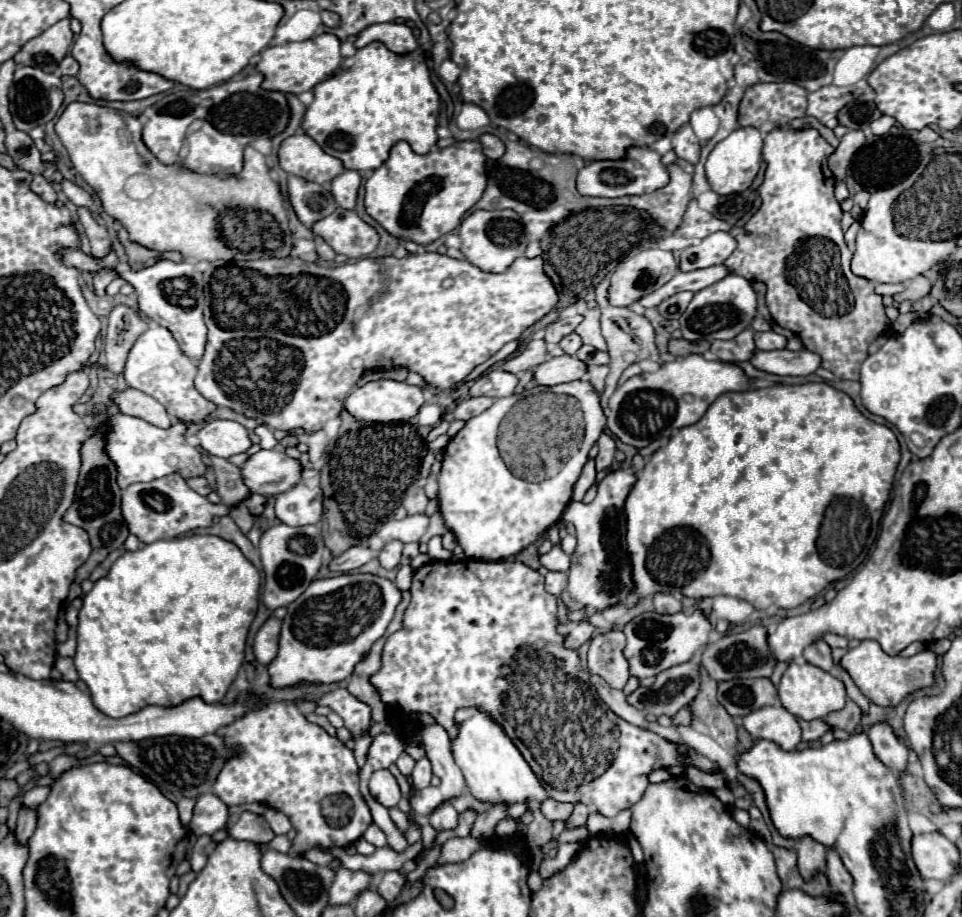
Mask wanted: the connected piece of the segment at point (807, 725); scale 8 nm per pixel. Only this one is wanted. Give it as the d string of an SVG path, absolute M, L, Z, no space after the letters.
M798 720L798 724L802 728L802 740L806 740L806 742L818 740L826 730L830 730L828 724L824 724L824 720L810 720L810 722Z

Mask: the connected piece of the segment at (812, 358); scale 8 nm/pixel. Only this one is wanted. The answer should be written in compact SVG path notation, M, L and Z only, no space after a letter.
M756 350L752 356L752 364L760 370L780 376L810 376L820 368L820 356L810 350L774 350L762 352Z

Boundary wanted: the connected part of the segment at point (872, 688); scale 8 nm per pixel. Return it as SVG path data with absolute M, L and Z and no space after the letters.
M862 640L856 648L850 648L842 660L840 668L850 674L854 684L860 688L860 692L878 706L896 706L902 702L912 690L920 690L924 686L934 684L934 668L936 668L936 654L930 650L918 652L910 658L902 656L890 656L882 652L880 644L874 640Z

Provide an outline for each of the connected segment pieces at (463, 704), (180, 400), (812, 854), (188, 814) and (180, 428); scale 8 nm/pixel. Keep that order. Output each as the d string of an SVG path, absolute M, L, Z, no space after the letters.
M468 558L466 562L436 562L434 570L426 564L416 570L410 592L412 602L404 612L402 628L386 640L382 668L370 680L386 706L402 710L398 712L404 722L400 724L404 728L400 730L402 736L416 730L416 724L406 722L408 712L432 714L452 738L456 736L456 728L452 728L456 708L488 708L492 718L504 724L508 736L512 736L534 774L542 780L550 798L572 804L582 802L604 816L616 816L620 810L636 804L648 786L648 774L652 770L696 766L706 774L722 772L710 758L694 750L680 754L674 742L620 720L606 706L602 710L604 702L588 684L588 672L580 670L578 652L562 648L564 636L556 632L556 596L544 590L544 578L526 564L516 560L484 562Z
M152 324L132 346L128 354L128 362L124 368L124 380L130 388L136 388L152 398L156 398L170 416L182 418L188 422L204 422L210 412L216 410L216 406L206 400L196 388L194 388L194 376L196 376L196 364L188 360L182 352L174 336L168 328Z
M804 836L798 840L798 868L804 878L814 876L816 872L824 872L824 856L826 856L826 846L816 842L810 836Z
M182 798L178 802L178 812L180 812L180 820L182 820L184 826L190 824L190 818L192 818L192 812L194 812L194 804L196 804L194 798Z
M114 414L108 420L108 426L110 426L108 456L112 456L112 460L118 468L118 480L120 480L122 490L128 484L164 478L174 472L180 474L182 478L192 478L192 476L202 476L206 470L206 466L202 462L202 454L184 440L186 424L182 424L182 422L172 424L172 428L168 428L168 430L162 430L162 428L156 428L134 416Z

